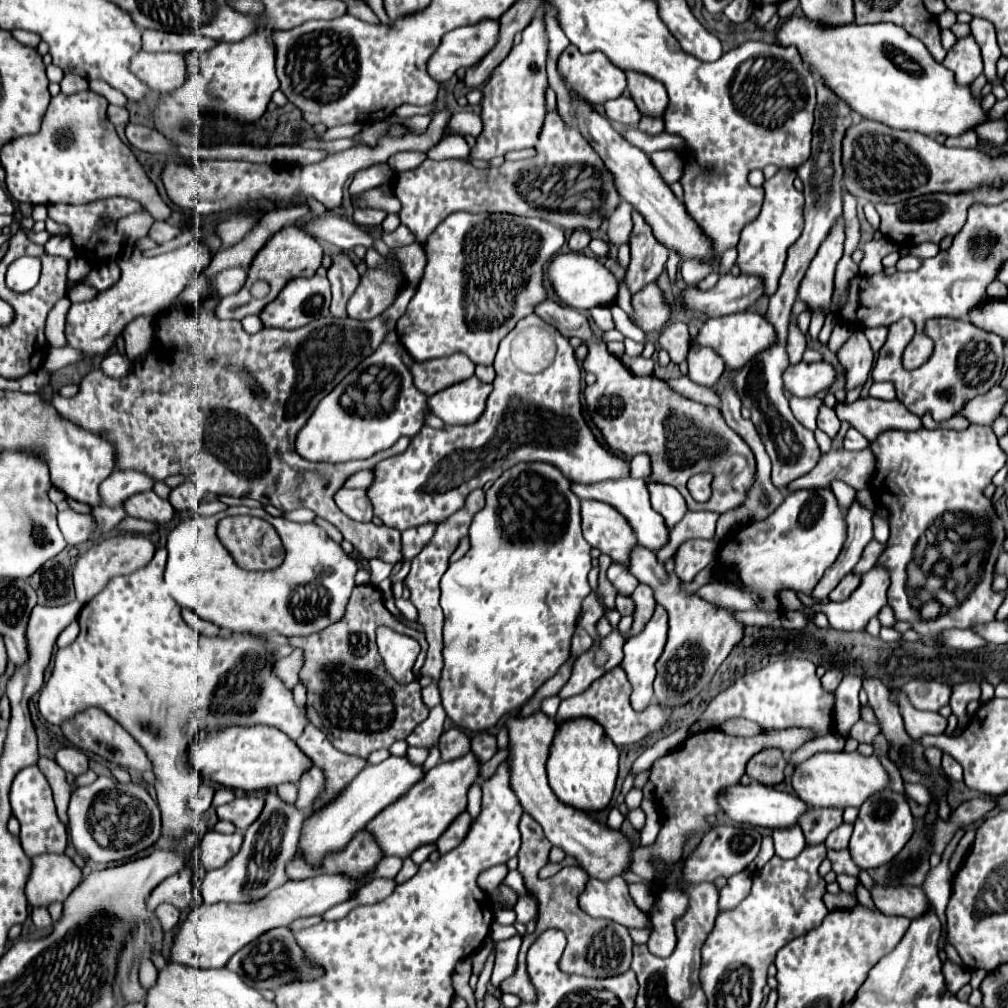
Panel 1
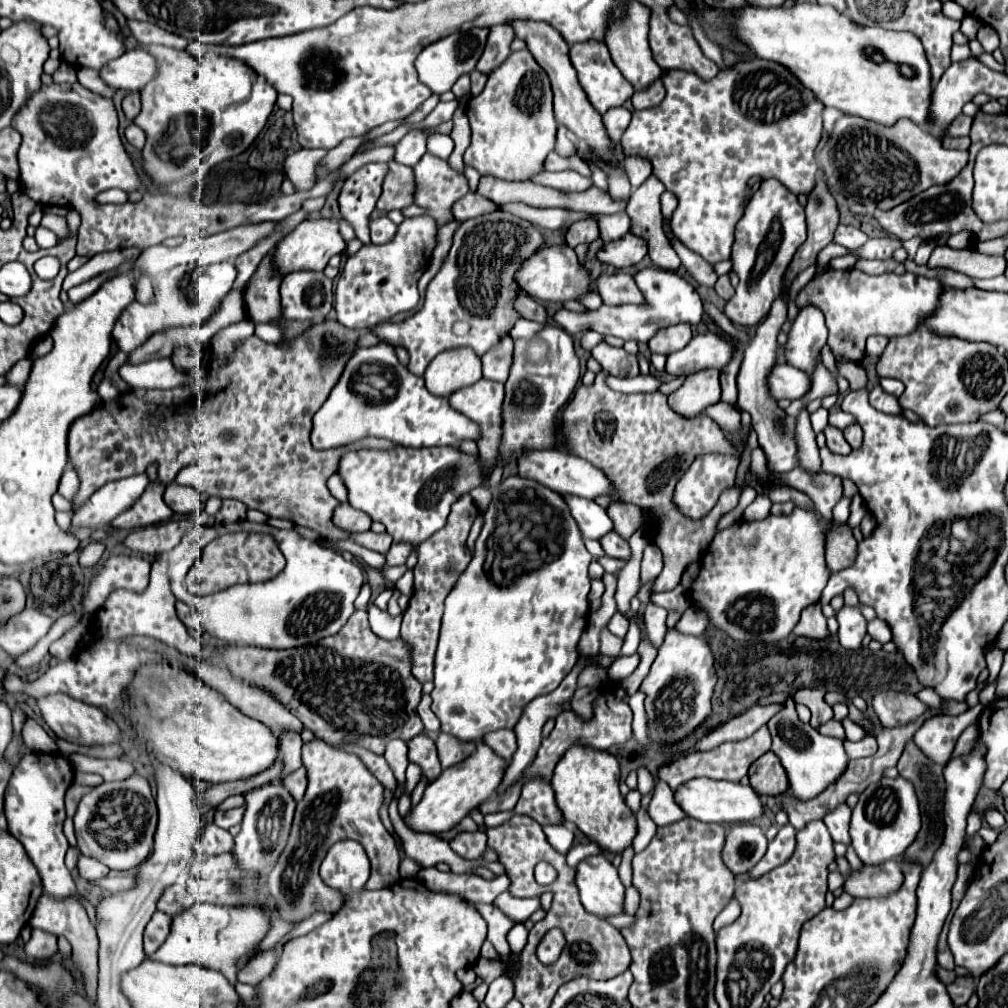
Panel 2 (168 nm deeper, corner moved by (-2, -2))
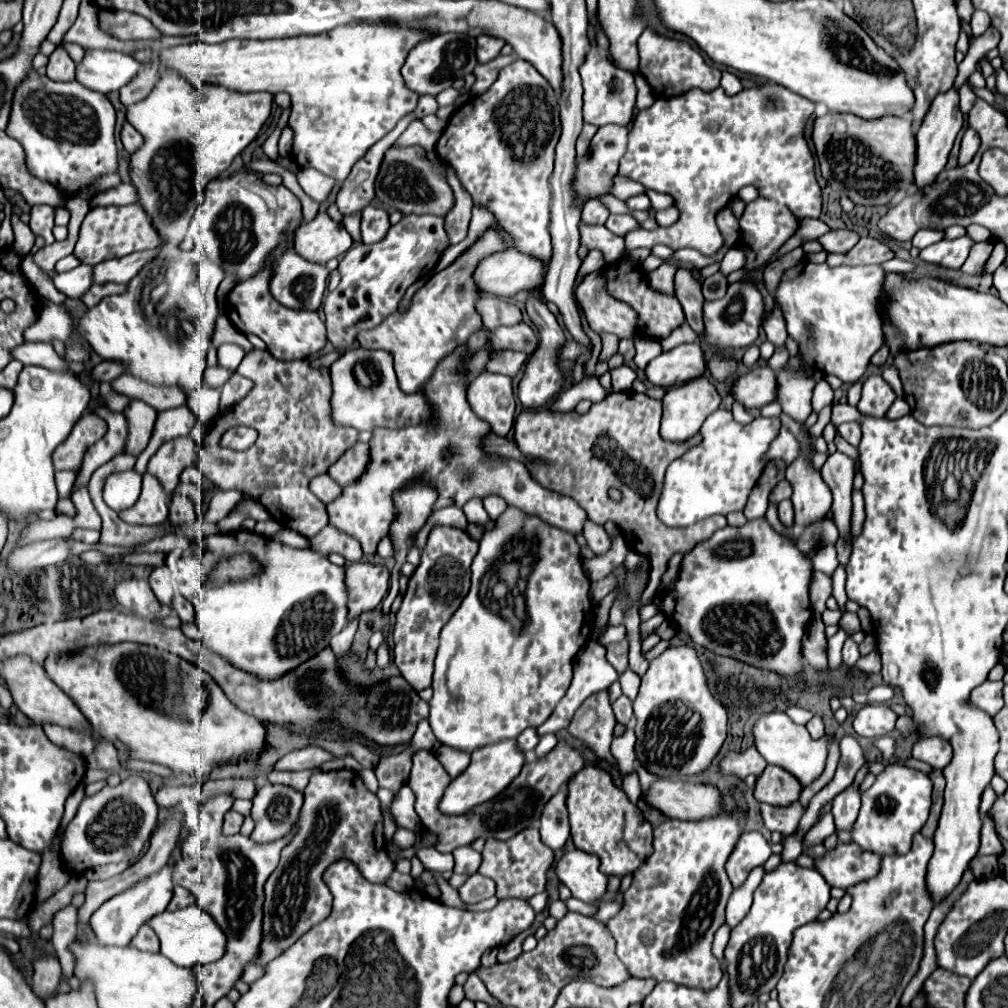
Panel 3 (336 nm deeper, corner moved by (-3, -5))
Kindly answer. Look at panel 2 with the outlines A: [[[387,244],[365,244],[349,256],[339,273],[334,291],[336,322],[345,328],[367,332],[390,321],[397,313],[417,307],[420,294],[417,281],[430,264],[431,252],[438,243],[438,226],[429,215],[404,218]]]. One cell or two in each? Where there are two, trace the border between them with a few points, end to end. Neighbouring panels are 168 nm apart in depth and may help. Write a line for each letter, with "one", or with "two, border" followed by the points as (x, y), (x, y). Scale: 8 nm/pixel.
A: one

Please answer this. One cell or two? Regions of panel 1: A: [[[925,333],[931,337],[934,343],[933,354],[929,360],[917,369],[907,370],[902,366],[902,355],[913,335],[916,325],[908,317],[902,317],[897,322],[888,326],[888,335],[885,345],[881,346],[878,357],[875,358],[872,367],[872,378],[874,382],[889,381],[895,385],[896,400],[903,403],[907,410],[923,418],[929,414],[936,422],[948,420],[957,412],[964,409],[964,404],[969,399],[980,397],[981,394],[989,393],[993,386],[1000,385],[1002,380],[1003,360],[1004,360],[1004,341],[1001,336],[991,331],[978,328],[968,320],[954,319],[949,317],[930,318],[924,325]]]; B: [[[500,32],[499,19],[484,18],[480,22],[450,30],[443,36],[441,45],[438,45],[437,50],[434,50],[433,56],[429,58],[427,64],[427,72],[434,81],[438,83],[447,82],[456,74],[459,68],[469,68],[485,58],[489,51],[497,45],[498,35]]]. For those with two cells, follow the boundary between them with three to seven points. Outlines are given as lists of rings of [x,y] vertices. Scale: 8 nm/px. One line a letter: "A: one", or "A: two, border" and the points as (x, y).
A: one
B: one

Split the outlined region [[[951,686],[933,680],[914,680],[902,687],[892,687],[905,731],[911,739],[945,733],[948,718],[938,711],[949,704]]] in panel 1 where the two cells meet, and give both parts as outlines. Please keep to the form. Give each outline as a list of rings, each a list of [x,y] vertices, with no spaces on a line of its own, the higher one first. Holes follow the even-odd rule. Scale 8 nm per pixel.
[[[914,680],[902,685],[902,693],[914,709],[938,712],[951,698],[951,686],[933,680]]]
[[[892,687],[896,695],[896,703],[903,718],[905,731],[911,739],[919,739],[926,734],[940,735],[945,733],[948,718],[944,718],[938,712],[914,709],[907,700],[906,693],[902,693],[900,687]]]

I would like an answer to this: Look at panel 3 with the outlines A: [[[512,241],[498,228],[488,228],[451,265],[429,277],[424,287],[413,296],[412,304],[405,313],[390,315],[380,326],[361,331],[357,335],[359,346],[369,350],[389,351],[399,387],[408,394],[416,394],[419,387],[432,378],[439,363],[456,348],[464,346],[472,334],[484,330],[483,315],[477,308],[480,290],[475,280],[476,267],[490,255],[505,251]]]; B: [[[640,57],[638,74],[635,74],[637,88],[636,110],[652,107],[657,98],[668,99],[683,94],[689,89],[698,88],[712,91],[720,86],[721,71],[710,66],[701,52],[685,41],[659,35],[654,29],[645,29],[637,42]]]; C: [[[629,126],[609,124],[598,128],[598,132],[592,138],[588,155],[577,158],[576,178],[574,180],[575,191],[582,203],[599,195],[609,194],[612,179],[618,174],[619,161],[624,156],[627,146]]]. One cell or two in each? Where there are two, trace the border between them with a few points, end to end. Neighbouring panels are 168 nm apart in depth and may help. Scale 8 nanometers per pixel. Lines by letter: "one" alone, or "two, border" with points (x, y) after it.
A: one
B: two, border (639, 71), (648, 84), (657, 97)
C: one

